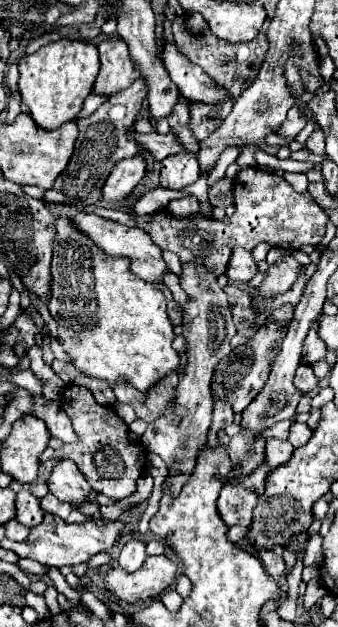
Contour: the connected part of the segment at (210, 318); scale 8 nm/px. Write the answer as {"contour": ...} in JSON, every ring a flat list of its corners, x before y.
{"contour":[[182,264,180,286,188,294,188,300,182,304,182,328,188,342,188,366,186,374,176,388,176,408,166,412,156,422,148,424,142,446,158,454,166,466,174,460,180,462,180,476,172,478,172,492,178,494,188,476,192,474,196,452,206,444,208,428,212,422,212,372,216,364,232,352,230,340,236,334,236,326,230,316,228,300,224,290,218,284,218,278,200,264]]}

